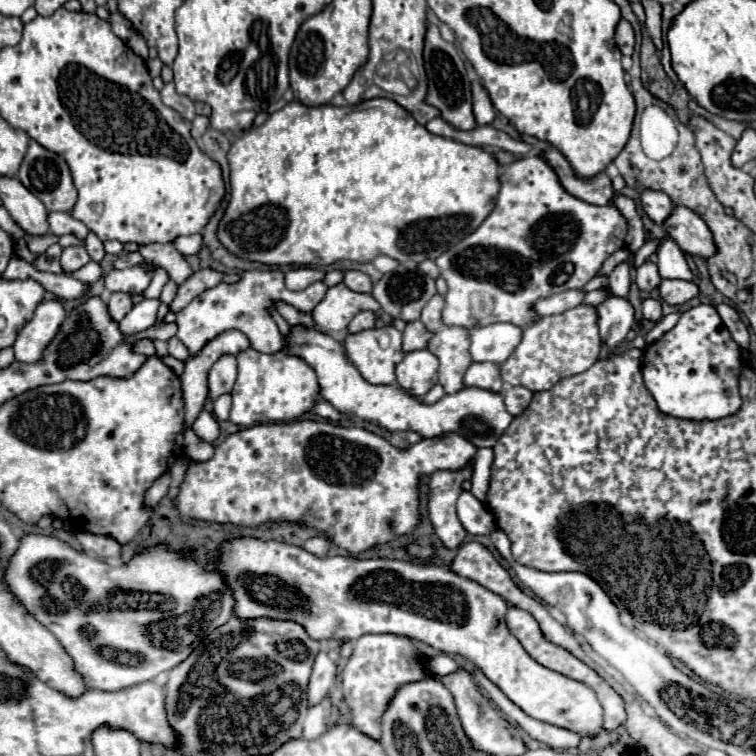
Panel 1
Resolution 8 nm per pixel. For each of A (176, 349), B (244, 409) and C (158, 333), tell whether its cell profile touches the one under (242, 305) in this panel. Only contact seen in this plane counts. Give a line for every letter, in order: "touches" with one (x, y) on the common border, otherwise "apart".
A: touches (184, 344)
B: touches (264, 351)
C: touches (177, 328)

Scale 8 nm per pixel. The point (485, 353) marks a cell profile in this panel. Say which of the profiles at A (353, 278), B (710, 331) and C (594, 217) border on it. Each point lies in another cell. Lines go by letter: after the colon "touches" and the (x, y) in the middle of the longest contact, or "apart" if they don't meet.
A: apart
B: apart
C: touches (497, 322)

